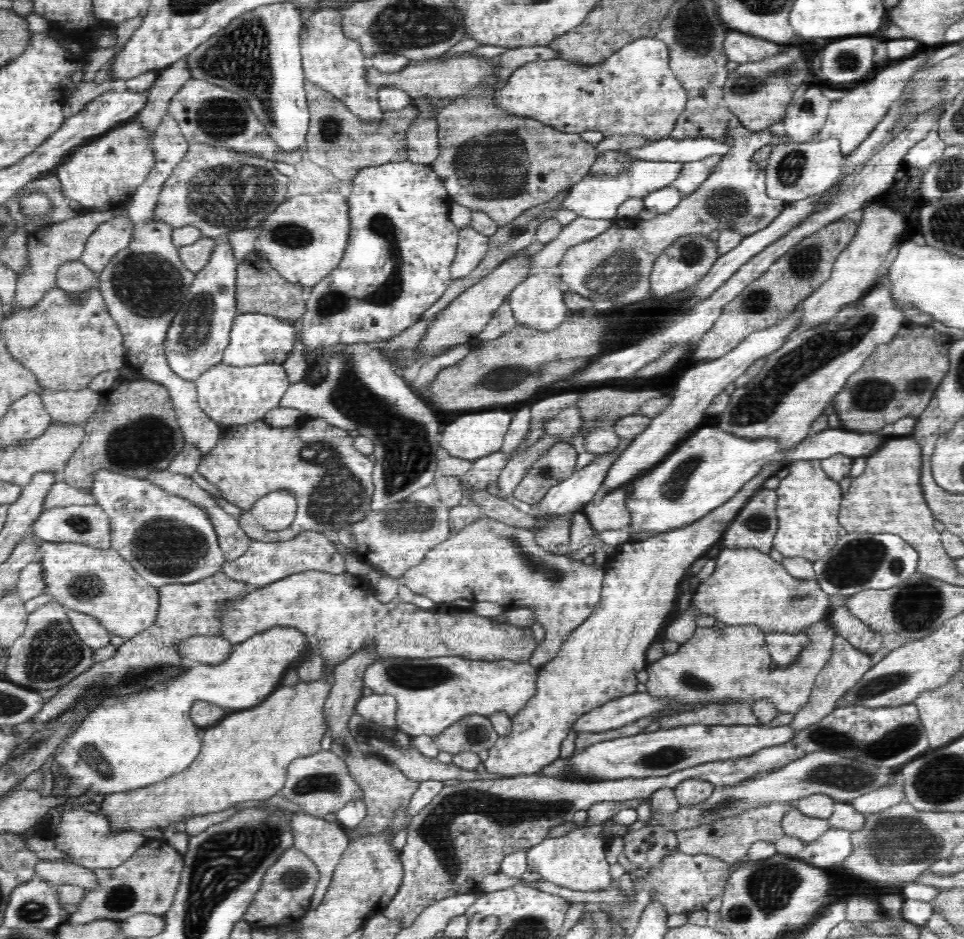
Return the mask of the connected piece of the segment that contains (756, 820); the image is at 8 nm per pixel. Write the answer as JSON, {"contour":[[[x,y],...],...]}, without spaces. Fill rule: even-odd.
{"contour":[[[770,803],[738,817],[724,818],[724,820],[697,826],[694,829],[680,830],[676,833],[676,838],[679,841],[678,851],[684,854],[707,854],[732,865],[746,856],[752,844],[759,841],[775,844],[780,841],[780,838],[785,836],[781,825],[782,817],[786,816],[788,810],[796,808],[796,803]]]}

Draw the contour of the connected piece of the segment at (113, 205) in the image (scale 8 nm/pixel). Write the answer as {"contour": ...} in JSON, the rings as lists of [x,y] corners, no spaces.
{"contour":[[[134,118],[118,127],[111,129],[103,135],[78,146],[72,153],[56,168],[54,172],[61,182],[62,194],[70,200],[75,200],[87,209],[87,212],[104,212],[118,209],[127,204],[129,198],[135,193],[148,174],[152,172],[156,157],[152,148],[154,134],[148,133],[146,127]]]}

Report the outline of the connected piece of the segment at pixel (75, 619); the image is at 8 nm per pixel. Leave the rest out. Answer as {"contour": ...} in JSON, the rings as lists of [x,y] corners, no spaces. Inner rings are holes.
{"contour":[[[68,608],[68,621],[74,627],[76,634],[82,639],[82,642],[89,646],[92,650],[100,650],[106,648],[108,644],[114,642],[111,633],[99,623],[97,618],[88,614],[82,614]]]}

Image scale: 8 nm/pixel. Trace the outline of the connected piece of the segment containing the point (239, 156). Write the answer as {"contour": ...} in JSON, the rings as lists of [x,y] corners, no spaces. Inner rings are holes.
{"contour":[[[190,144],[189,151],[172,171],[170,178],[164,183],[156,208],[153,212],[155,220],[163,220],[173,228],[192,225],[200,230],[204,237],[219,240],[232,232],[256,228],[277,206],[286,201],[289,177],[275,167],[275,162],[266,158],[252,156],[238,150],[230,150],[223,146],[207,144]]]}

